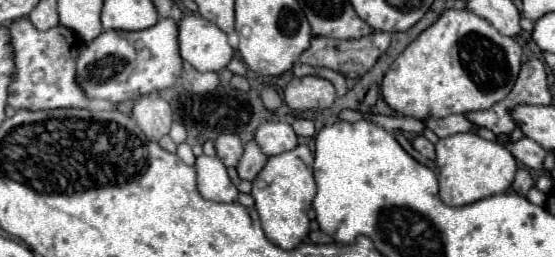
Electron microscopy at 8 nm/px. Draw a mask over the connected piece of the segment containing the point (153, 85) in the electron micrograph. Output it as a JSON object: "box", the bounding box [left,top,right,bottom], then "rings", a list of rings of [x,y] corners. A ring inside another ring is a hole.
{"box":[77,19,181,103],"rings":[[[159,19],[143,31],[103,31],[93,41],[83,43],[77,57],[77,85],[89,99],[121,103],[171,87],[181,75],[181,65],[177,23],[173,19]]]}

